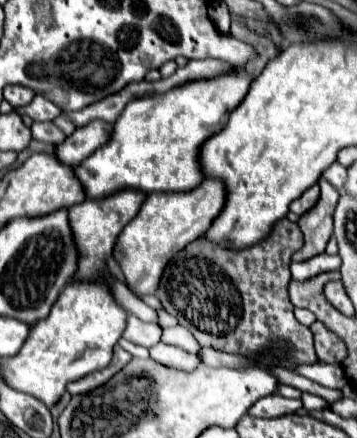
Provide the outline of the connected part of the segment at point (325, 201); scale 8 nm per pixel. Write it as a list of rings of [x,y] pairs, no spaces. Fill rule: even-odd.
[[[324,178],[318,184],[322,188],[320,200],[316,202],[316,206],[312,210],[308,210],[298,220],[298,226],[304,234],[304,246],[298,252],[294,252],[294,256],[292,256],[294,262],[302,262],[302,260],[308,260],[316,254],[322,254],[330,236],[332,236],[332,230],[334,230],[332,228],[332,214],[334,214],[334,206],[336,206],[340,194]]]

